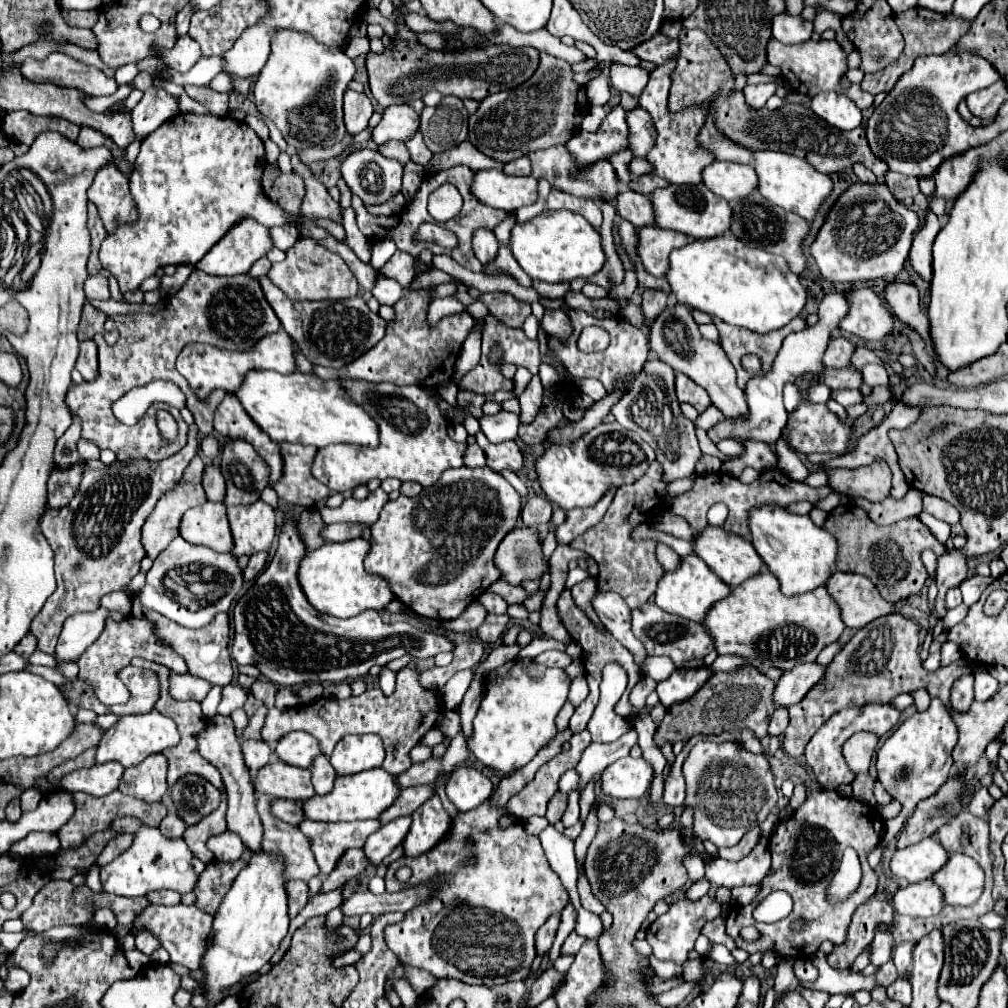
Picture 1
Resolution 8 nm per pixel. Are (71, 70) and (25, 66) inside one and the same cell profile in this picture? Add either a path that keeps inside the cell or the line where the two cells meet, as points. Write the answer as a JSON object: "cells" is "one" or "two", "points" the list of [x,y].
{"cells":"one","points":[[50,72]]}

